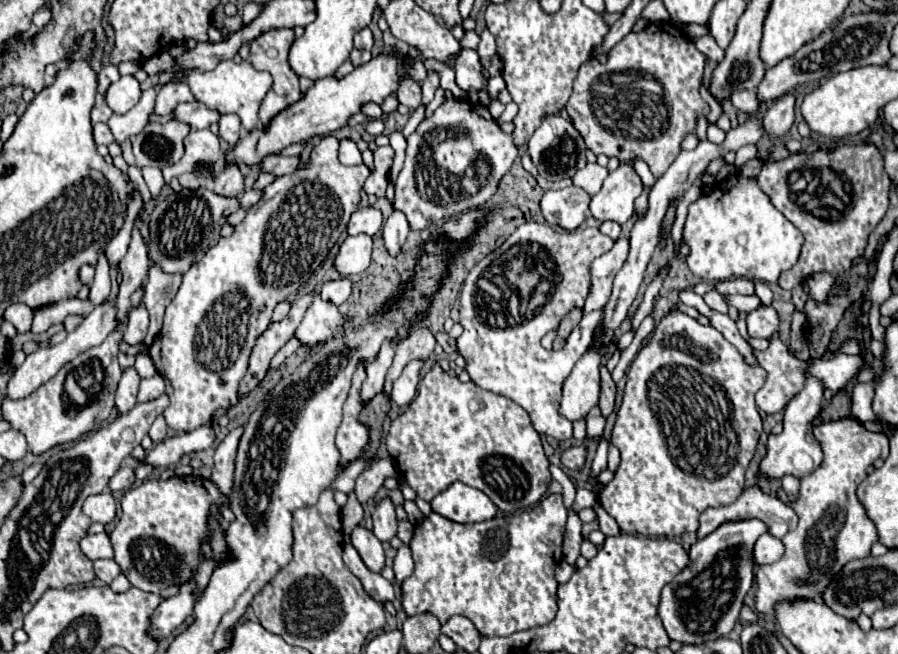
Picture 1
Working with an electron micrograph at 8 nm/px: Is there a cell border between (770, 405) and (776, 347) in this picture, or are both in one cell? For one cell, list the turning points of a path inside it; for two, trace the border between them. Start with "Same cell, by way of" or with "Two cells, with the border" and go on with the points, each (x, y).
Same cell, by way of (772, 398)

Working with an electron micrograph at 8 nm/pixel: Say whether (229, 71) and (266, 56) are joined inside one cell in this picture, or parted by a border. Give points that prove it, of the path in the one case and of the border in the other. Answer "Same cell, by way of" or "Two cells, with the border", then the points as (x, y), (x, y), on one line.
Two cells, with the border (247, 61), (256, 70), (269, 72), (273, 78), (272, 88), (266, 94), (259, 109), (260, 124)

